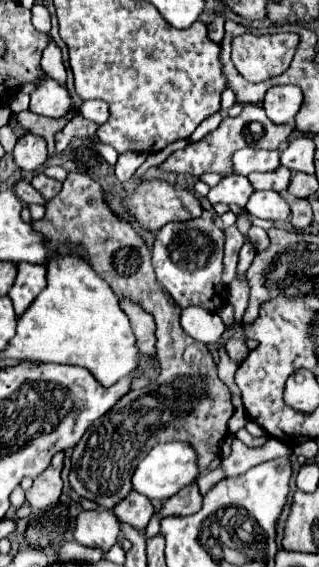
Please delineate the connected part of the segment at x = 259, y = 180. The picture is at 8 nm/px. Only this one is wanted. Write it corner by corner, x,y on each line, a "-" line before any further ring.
279,166
275,172
253,172
247,176
255,190
275,190
285,192
291,180
291,170

